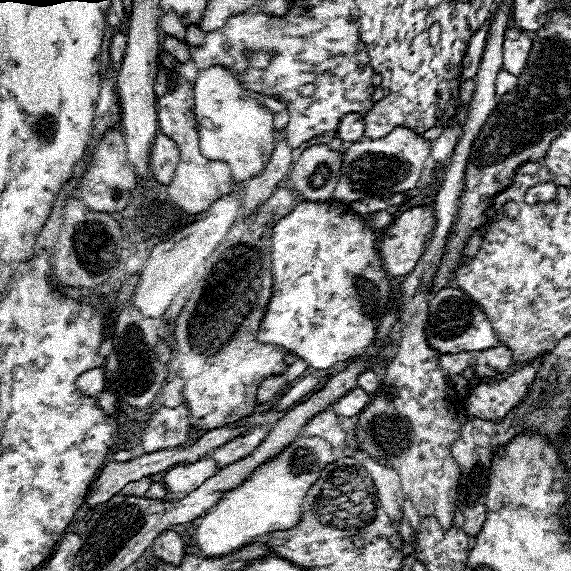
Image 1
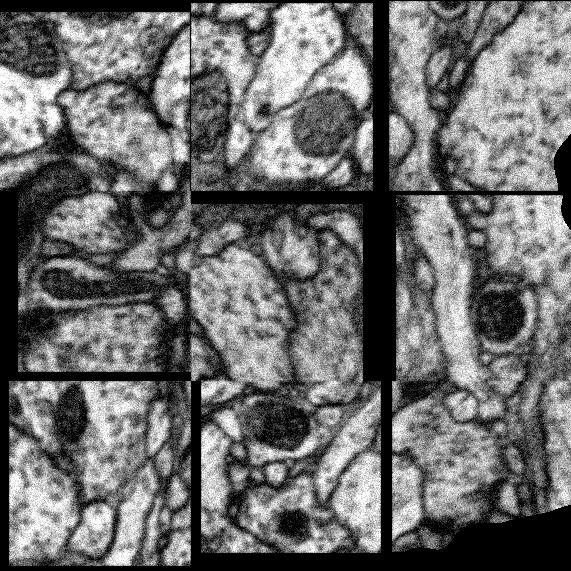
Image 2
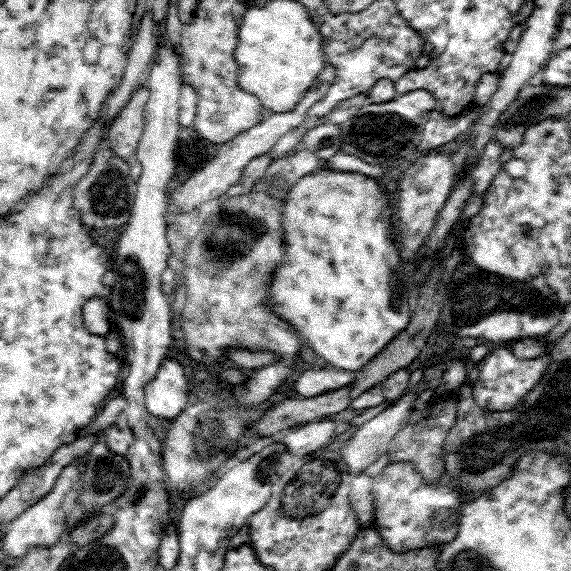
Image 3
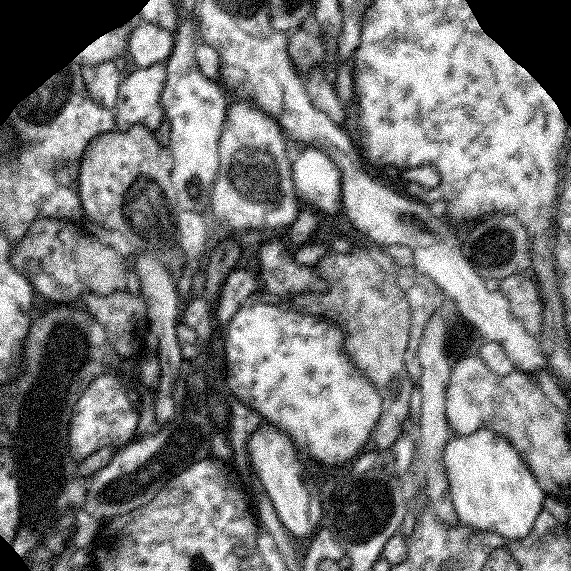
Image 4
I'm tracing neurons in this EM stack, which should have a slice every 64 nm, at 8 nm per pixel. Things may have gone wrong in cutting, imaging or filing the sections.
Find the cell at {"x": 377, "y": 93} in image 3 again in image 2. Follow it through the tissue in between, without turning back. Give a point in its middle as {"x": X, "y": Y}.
{"x": 274, "y": 473}

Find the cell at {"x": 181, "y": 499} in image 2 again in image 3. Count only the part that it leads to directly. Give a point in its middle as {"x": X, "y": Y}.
{"x": 488, "y": 84}

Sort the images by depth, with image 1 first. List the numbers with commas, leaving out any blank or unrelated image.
1, 3, 4, 2

